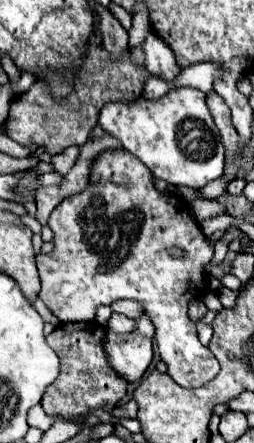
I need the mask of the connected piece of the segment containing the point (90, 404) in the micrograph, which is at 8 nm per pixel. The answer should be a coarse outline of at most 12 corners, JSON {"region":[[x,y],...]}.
{"region":[[62,323],[46,337],[60,375],[40,401],[74,421],[112,411],[128,383],[106,361],[104,327]]}

